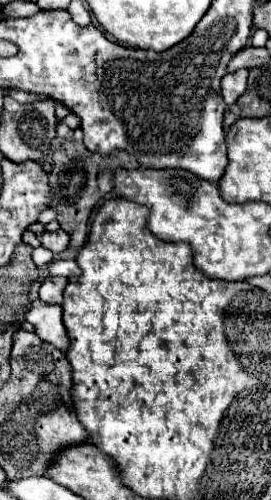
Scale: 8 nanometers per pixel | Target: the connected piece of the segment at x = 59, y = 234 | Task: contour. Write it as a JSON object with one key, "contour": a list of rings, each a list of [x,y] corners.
{"contour":[[[56,230],[56,232],[42,232],[42,234],[38,234],[38,238],[40,238],[42,246],[44,246],[44,248],[48,248],[48,250],[52,250],[54,254],[64,252],[64,250],[66,250],[66,246],[68,246],[68,242],[70,242],[70,238],[68,238],[68,234],[66,234],[64,230]]]}

